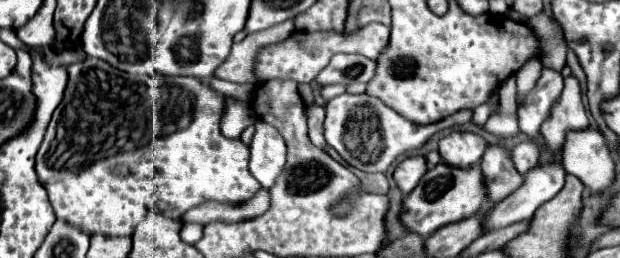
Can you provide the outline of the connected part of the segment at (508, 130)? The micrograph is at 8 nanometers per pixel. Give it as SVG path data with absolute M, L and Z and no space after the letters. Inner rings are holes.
M510 77L500 87L500 111L486 121L484 131L498 137L498 139L516 137L518 135L516 109L518 109L518 105L516 105L516 83L514 83L514 77Z

